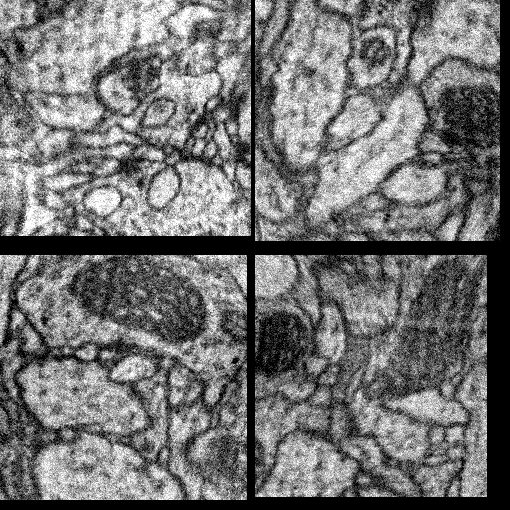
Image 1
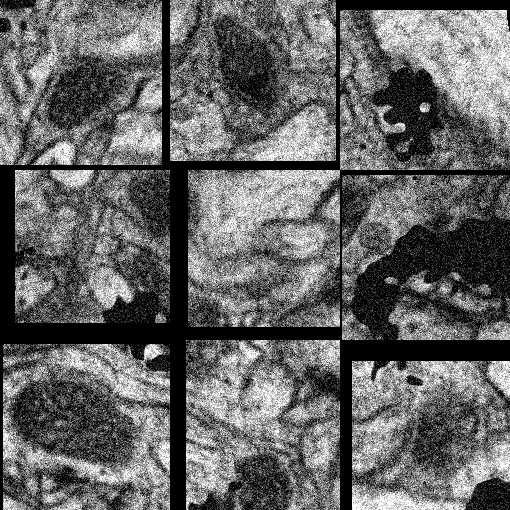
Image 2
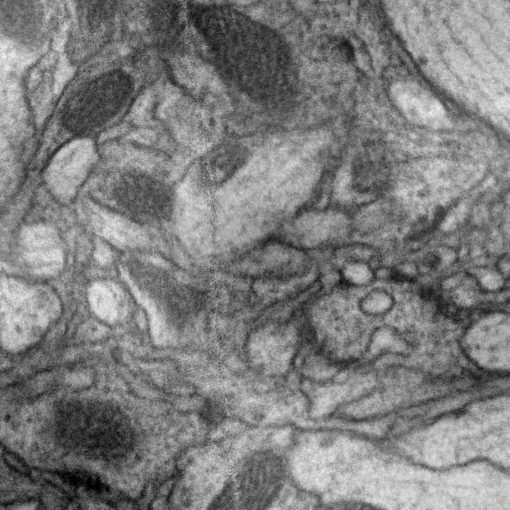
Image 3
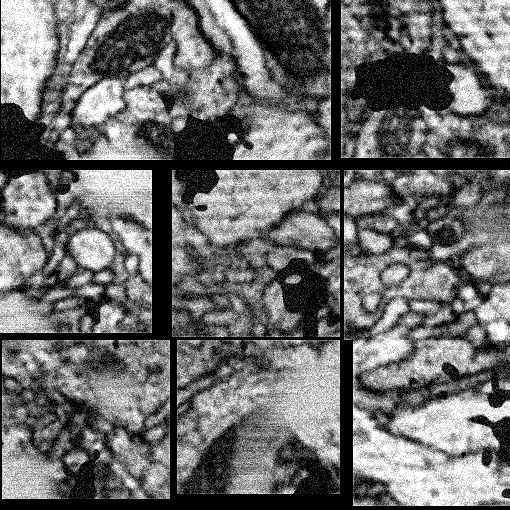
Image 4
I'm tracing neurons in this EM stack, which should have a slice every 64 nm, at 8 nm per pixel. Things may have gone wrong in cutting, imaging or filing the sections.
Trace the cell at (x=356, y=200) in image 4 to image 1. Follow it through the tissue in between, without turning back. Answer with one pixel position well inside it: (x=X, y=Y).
(x=77, y=114)

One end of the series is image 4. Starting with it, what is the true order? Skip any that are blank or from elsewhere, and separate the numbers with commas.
4, 3, 2, 1

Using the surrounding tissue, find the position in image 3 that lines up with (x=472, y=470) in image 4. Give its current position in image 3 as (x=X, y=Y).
(x=464, y=484)

